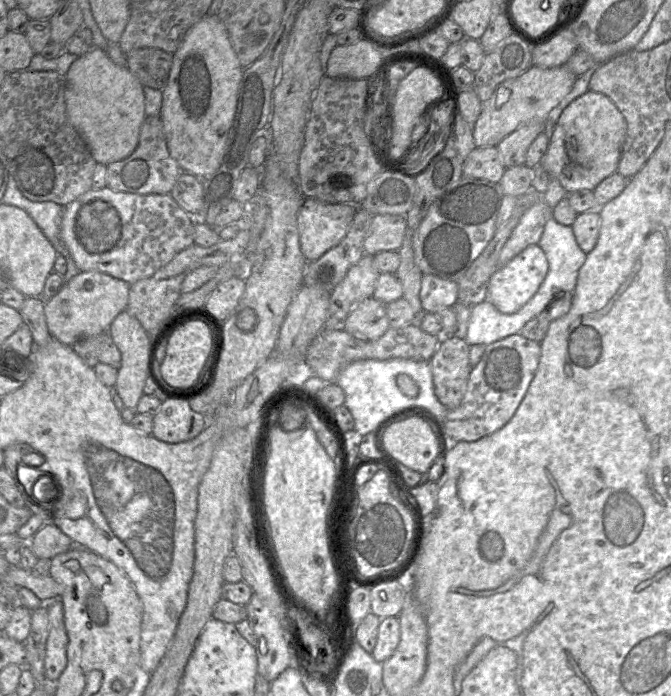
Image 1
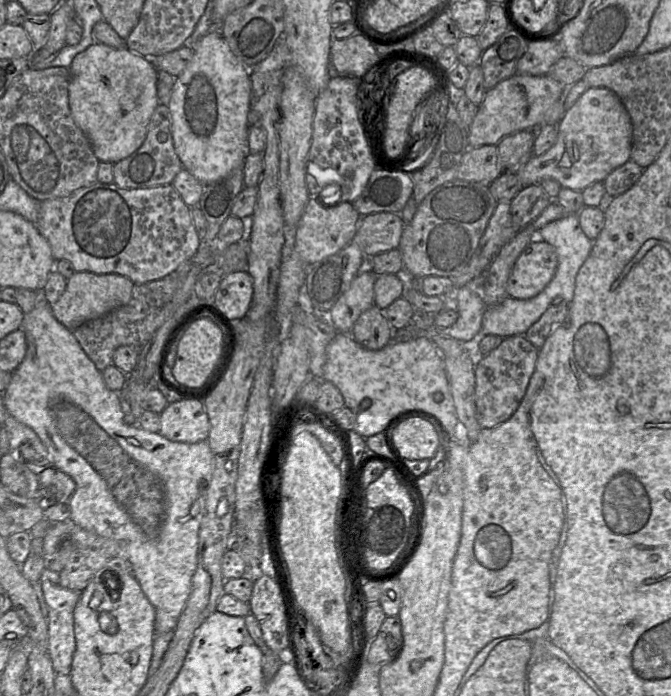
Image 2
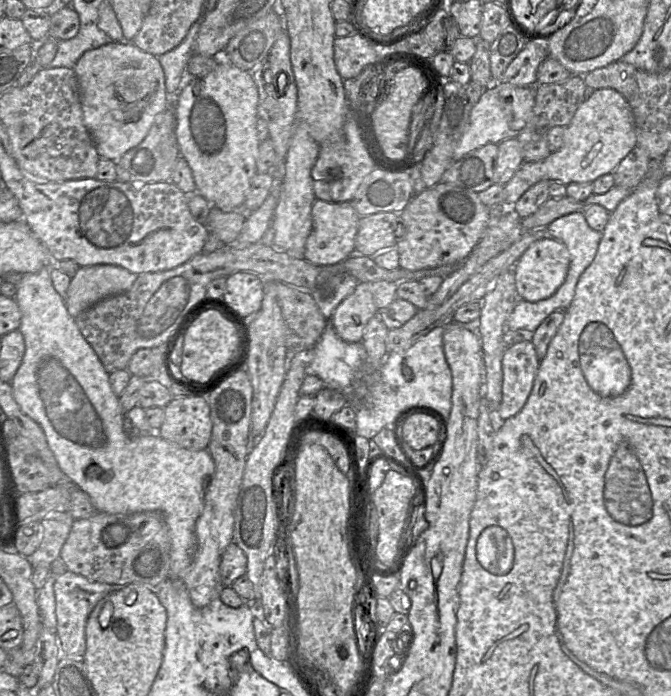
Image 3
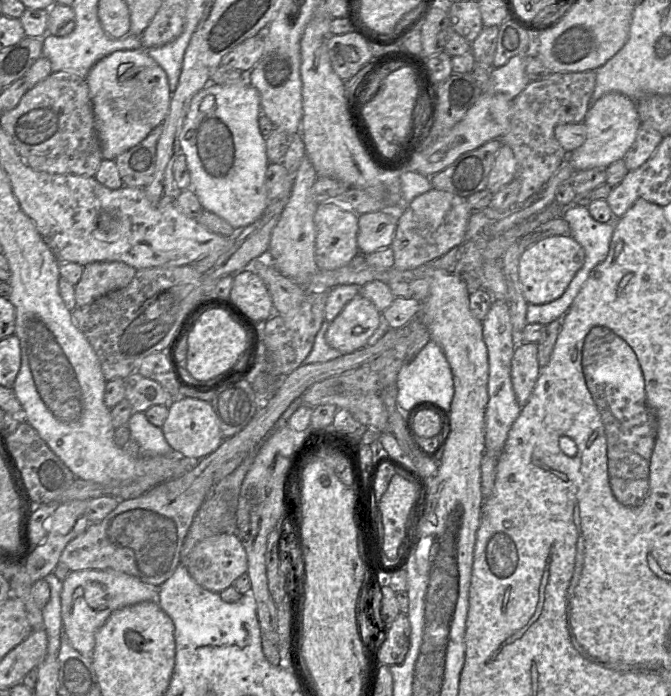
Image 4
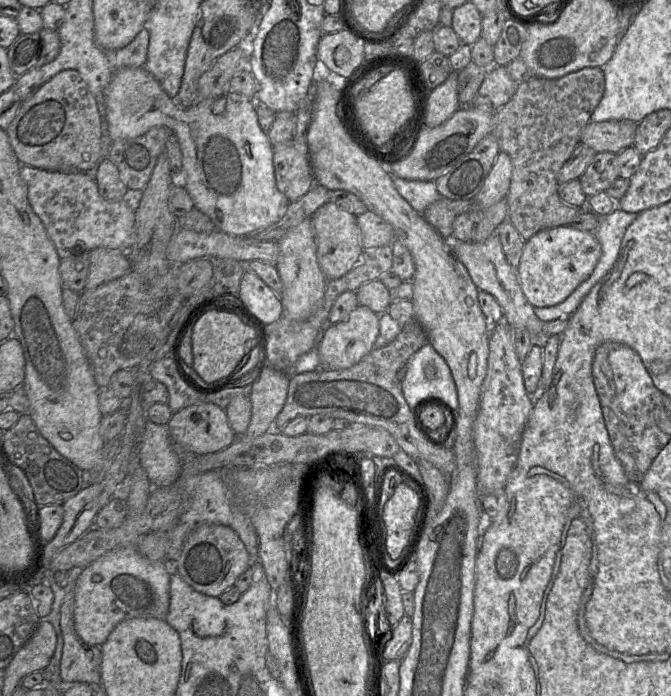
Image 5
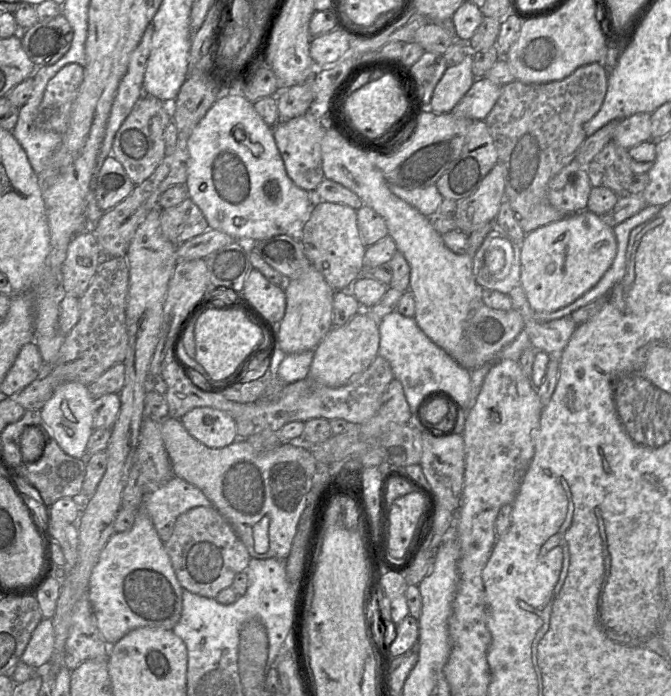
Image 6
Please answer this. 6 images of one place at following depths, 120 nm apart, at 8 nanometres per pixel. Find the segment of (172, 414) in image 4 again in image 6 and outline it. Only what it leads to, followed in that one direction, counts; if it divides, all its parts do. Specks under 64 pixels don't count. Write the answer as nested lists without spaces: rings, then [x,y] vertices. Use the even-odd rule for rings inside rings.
[[[197,407],[180,421],[191,436],[209,448],[224,448],[238,439],[236,421],[225,411]]]

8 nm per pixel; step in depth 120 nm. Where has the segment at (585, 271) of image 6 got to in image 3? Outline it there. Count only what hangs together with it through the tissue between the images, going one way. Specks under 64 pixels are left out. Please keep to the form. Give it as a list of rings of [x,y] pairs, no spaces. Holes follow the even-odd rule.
[[[543,237],[534,242],[513,267],[515,285],[520,300],[537,302],[551,297],[564,283],[570,265],[567,247],[552,237]]]

